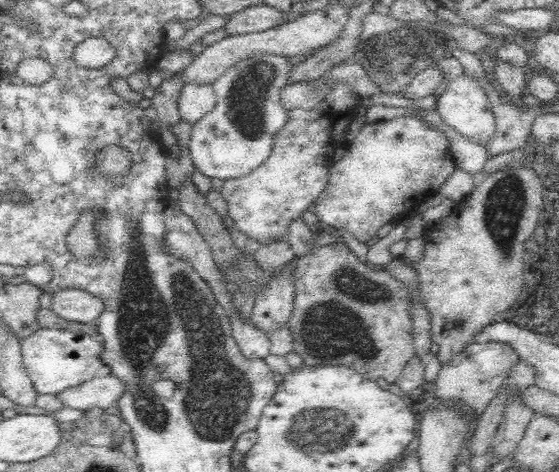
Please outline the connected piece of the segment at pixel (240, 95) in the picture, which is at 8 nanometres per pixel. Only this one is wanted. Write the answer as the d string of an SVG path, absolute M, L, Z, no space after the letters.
M253 55L234 66L213 82L216 108L192 126L188 150L193 166L209 179L230 180L246 176L258 168L270 155L275 134L288 124L288 110L280 102L280 91L290 85L287 81L294 64L284 55Z

